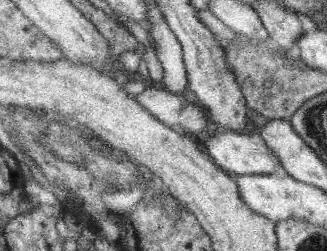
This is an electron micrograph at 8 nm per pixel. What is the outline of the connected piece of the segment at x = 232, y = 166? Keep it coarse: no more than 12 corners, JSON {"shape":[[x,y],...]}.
{"shape":[[217,130],[200,141],[235,177],[284,173],[261,134]]}

